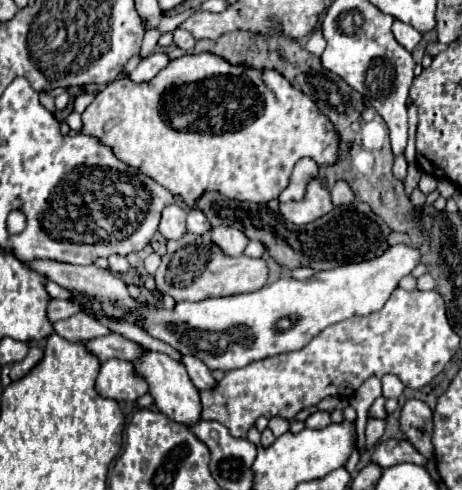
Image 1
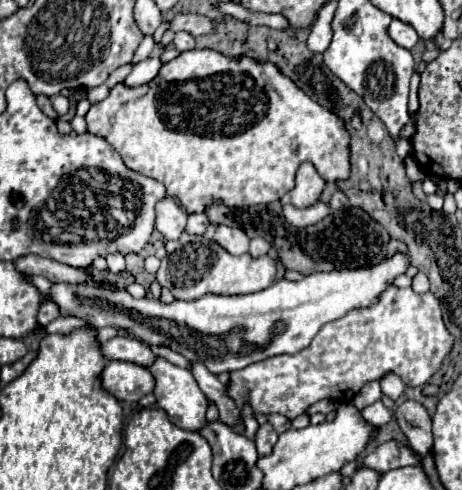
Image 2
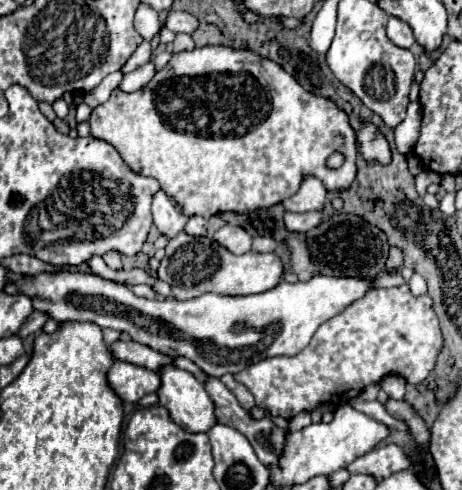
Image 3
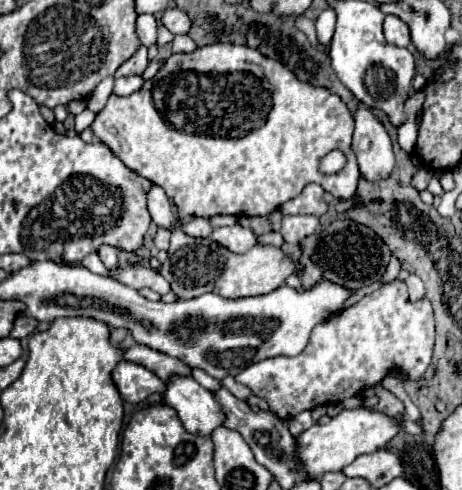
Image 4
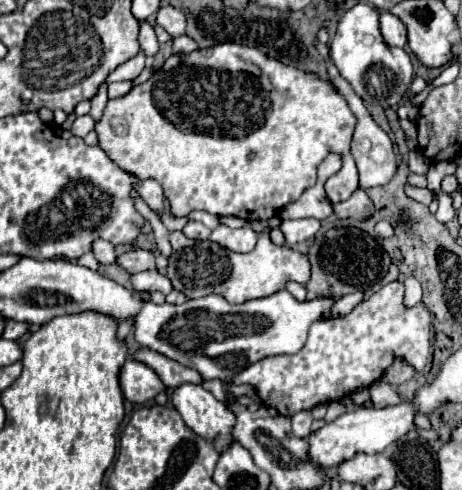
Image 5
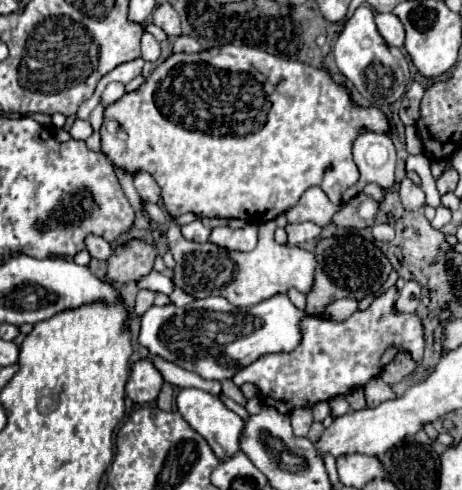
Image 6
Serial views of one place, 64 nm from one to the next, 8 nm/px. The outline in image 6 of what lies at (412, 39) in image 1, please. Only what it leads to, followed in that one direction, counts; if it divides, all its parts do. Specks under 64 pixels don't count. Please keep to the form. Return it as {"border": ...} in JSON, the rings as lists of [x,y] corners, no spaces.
{"border":[[[376,14],[376,26],[386,44],[402,48],[404,46],[404,26],[394,14]]]}

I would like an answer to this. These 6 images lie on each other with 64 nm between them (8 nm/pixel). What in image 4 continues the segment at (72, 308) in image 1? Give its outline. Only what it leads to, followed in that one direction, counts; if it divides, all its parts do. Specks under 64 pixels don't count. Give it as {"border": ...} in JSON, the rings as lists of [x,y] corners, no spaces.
{"border":[[[20,316],[14,322],[14,328],[12,328],[10,336],[20,340],[20,338],[26,338],[28,334],[32,334],[36,328],[38,328],[38,320],[32,320],[32,316]]]}

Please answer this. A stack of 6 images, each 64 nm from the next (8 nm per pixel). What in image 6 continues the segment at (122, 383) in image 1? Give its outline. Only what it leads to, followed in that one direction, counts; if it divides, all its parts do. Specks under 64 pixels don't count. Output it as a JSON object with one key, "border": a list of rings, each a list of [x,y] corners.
{"border":[[[138,360],[130,364],[130,376],[126,380],[126,394],[136,404],[156,400],[164,380],[150,360]]]}

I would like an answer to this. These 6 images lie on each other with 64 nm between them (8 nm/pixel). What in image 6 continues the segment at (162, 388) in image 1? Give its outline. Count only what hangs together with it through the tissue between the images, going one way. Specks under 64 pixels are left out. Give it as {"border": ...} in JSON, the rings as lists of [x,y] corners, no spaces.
{"border":[[[182,388],[180,394],[176,396],[176,406],[178,406],[178,412],[182,414],[182,418],[200,434],[208,440],[210,448],[214,450],[214,454],[220,458],[220,460],[226,460],[230,458],[234,452],[240,450],[240,432],[242,432],[242,418],[238,414],[234,414],[232,410],[228,410],[216,396],[212,396],[210,392],[204,392],[204,390],[198,390],[198,388]]]}

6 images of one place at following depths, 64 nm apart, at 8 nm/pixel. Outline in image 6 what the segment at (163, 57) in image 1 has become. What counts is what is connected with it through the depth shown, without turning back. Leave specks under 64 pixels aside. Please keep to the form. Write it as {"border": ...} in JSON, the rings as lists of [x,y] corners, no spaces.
{"border":[[[120,82],[108,84],[106,90],[104,90],[104,94],[102,94],[102,104],[104,104],[104,106],[110,106],[110,104],[116,102],[120,96],[124,96],[124,92],[126,92],[124,84],[120,84]]]}

